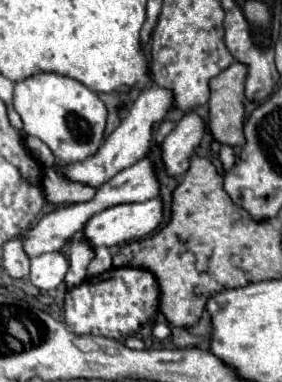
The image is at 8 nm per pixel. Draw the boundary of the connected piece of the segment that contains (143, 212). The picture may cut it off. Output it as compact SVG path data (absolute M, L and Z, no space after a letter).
M156 197L146 203L124 203L124 205L114 205L110 209L104 209L92 217L86 227L84 227L84 239L90 243L94 249L94 259L90 261L86 269L86 277L98 277L106 271L112 269L112 263L108 263L108 249L114 245L122 245L132 239L140 239L148 233L152 233L162 221L162 201Z

